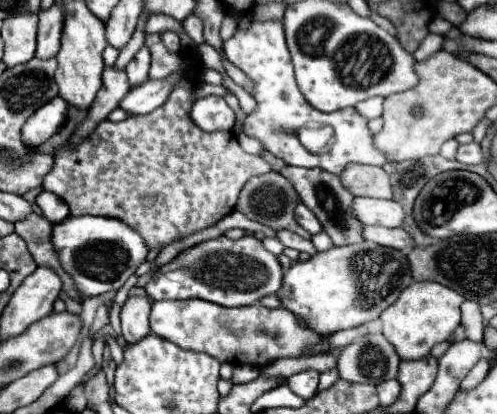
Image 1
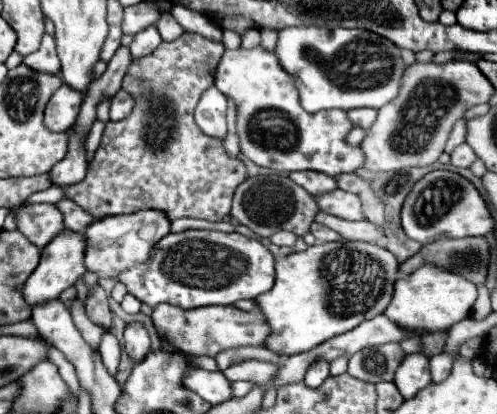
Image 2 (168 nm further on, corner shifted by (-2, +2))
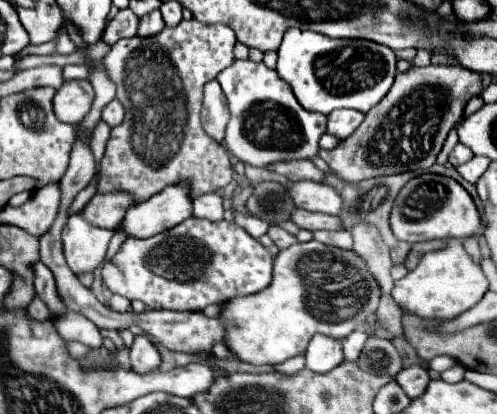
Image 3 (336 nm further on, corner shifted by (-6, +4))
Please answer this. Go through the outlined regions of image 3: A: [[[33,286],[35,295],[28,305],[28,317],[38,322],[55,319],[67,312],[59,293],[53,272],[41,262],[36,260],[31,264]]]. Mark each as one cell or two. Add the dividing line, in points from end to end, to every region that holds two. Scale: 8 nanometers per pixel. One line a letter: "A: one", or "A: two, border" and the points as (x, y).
A: two, border (36, 292), (36, 295), (47, 306), (51, 313), (51, 318)

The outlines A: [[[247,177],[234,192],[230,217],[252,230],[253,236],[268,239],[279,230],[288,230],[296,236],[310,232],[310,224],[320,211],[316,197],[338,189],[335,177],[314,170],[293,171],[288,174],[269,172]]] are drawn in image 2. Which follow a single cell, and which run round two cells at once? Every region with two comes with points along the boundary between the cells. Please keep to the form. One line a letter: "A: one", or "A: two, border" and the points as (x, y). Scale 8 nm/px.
A: two, border (287, 175), (301, 186), (315, 197)

